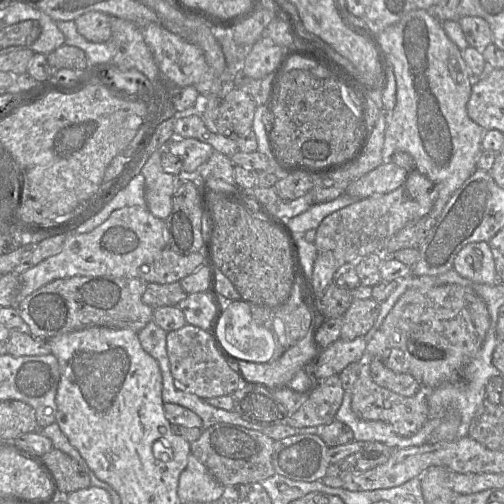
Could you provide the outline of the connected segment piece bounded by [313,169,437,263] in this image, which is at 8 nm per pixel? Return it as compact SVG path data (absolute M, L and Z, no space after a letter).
M416 169L397 189L360 199L333 212L316 229L314 245L318 252L330 251L338 261L356 262L372 253L384 253L384 244L408 222L428 215L437 197L435 184Z

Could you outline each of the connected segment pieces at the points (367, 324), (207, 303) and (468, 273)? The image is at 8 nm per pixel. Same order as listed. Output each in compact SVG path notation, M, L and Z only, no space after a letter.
M373 298L354 299L342 315L340 339L352 340L367 335L375 325L379 302Z
M210 292L189 294L176 306L184 313L188 324L202 330L210 328L219 314L216 298Z
M475 242L460 250L453 269L474 282L493 285L499 282L488 242Z

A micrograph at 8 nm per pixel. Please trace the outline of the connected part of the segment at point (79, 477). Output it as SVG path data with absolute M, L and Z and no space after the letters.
M53 448L42 457L54 475L58 487L63 493L62 497L92 486L86 471L67 453Z

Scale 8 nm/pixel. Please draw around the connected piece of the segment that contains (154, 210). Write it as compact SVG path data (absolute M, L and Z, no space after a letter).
M168 142L154 152L141 169L145 180L147 209L157 218L165 220L172 210L173 193L179 177L164 172L161 158L168 153Z

